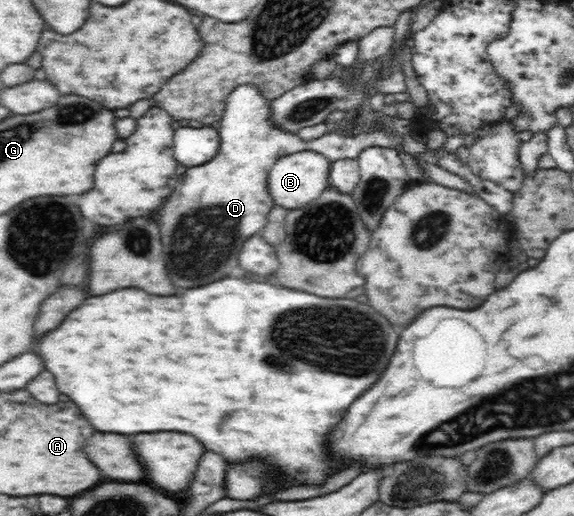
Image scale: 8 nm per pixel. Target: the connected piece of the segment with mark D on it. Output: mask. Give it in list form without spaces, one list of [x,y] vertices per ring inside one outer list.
[[[242,84],[233,89],[229,94],[225,111],[221,120],[217,122],[218,137],[220,143],[217,154],[209,162],[201,166],[189,167],[187,172],[178,179],[176,188],[167,197],[165,206],[158,208],[157,222],[161,228],[161,240],[163,240],[163,254],[167,256],[169,276],[175,286],[181,288],[193,288],[203,286],[215,280],[225,278],[235,266],[238,266],[237,256],[241,252],[242,244],[253,235],[261,233],[266,225],[269,211],[274,207],[274,200],[268,191],[268,176],[272,166],[280,158],[301,152],[304,150],[321,151],[331,161],[339,159],[357,159],[359,153],[368,146],[382,146],[393,150],[403,150],[403,138],[412,134],[413,122],[409,119],[401,119],[396,116],[390,126],[390,133],[384,131],[367,132],[355,136],[338,135],[328,133],[324,138],[304,141],[292,131],[286,131],[272,118],[272,100],[263,94],[263,88],[256,84]]]

